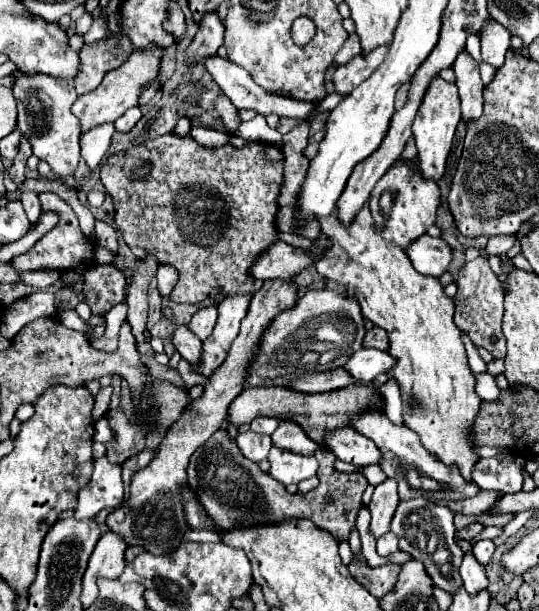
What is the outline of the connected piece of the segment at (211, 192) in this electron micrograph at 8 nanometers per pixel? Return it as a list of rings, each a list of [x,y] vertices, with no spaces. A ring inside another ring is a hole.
[[[165,134],[111,154],[107,162],[101,164],[101,182],[113,198],[117,210],[115,222],[133,254],[139,260],[151,254],[157,264],[169,264],[179,272],[179,280],[169,294],[173,302],[199,304],[215,288],[221,288],[223,294],[253,294],[263,284],[251,278],[249,268],[259,254],[279,240],[275,228],[277,196],[283,182],[283,152],[279,148],[263,142],[249,142],[243,150],[237,150],[231,144],[209,150],[197,144],[191,134],[183,138]],[[141,166],[149,166],[149,174],[145,178],[133,178],[133,172]]]

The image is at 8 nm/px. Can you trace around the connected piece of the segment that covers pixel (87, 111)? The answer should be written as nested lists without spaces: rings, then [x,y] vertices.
[[[165,48],[133,52],[119,68],[105,74],[101,86],[97,86],[93,92],[87,92],[87,94],[79,96],[77,102],[73,104],[73,114],[79,118],[81,130],[89,130],[89,128],[99,126],[103,122],[115,122],[119,116],[123,116],[123,112],[127,108],[139,106],[141,92],[143,92],[145,86],[155,82],[157,72],[161,68],[161,58],[163,56],[165,56]]]

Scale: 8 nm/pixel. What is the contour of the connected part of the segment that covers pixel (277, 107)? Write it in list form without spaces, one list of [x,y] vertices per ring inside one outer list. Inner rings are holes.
[[[219,56],[207,58],[205,68],[207,68],[209,74],[213,76],[213,80],[219,84],[219,88],[223,90],[223,94],[227,94],[227,98],[231,100],[231,104],[233,104],[235,108],[253,108],[255,112],[259,112],[259,114],[263,114],[263,116],[275,112],[277,116],[287,116],[287,118],[297,118],[297,120],[307,118],[307,116],[313,112],[313,108],[315,108],[315,104],[311,104],[311,102],[301,102],[301,100],[293,100],[293,98],[285,98],[285,96],[267,94],[261,86],[257,86],[257,84],[253,82],[253,78],[249,76],[247,70],[243,70],[243,68],[239,68],[237,64],[229,62],[229,60],[223,60],[223,58],[219,58]]]

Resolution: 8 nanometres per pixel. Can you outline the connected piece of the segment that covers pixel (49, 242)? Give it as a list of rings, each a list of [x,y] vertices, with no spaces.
[[[53,192],[39,194],[39,200],[41,200],[41,212],[55,212],[59,216],[59,222],[53,230],[43,234],[43,240],[39,240],[31,250],[27,250],[27,254],[21,254],[19,258],[15,258],[15,262],[11,262],[13,268],[17,272],[33,272],[33,270],[61,270],[61,272],[65,272],[65,270],[75,270],[79,266],[85,266],[87,270],[91,266],[95,266],[97,264],[95,262],[95,246],[83,236],[77,216],[71,210],[71,206]]]

